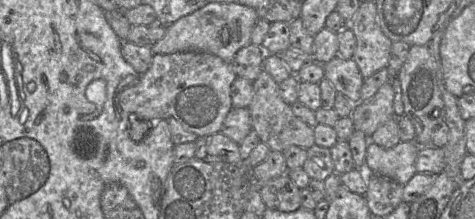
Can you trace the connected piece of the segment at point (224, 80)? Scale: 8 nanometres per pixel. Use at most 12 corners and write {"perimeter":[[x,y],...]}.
{"perimeter":[[154,54],[123,90],[128,135],[174,118],[198,137],[232,109],[231,62]]}

